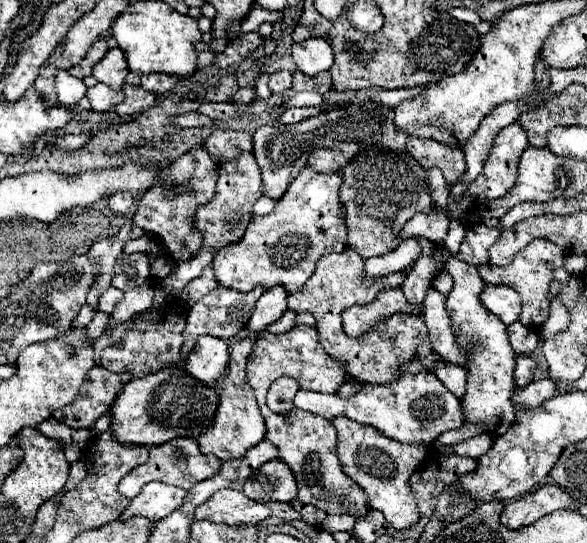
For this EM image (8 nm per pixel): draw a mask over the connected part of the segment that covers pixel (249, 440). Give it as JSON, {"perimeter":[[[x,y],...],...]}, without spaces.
{"perimeter":[[[243,338],[235,342],[229,350],[229,372],[223,380],[221,398],[219,398],[219,412],[215,414],[215,424],[199,436],[199,448],[203,454],[213,454],[219,460],[233,460],[241,458],[251,446],[265,438],[265,420],[257,408],[257,400],[253,396],[251,386],[247,384],[247,356],[251,356],[251,348],[255,348],[255,338]]]}

